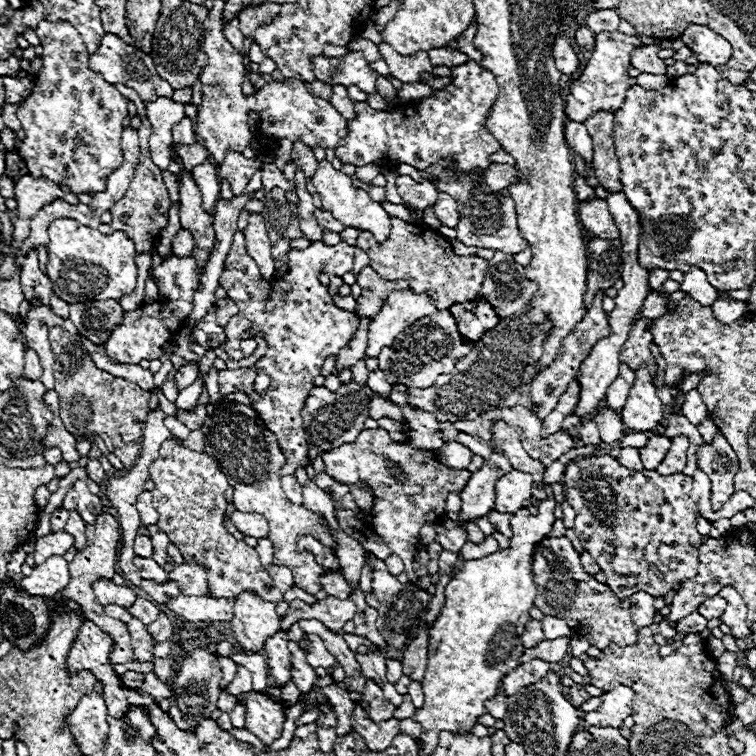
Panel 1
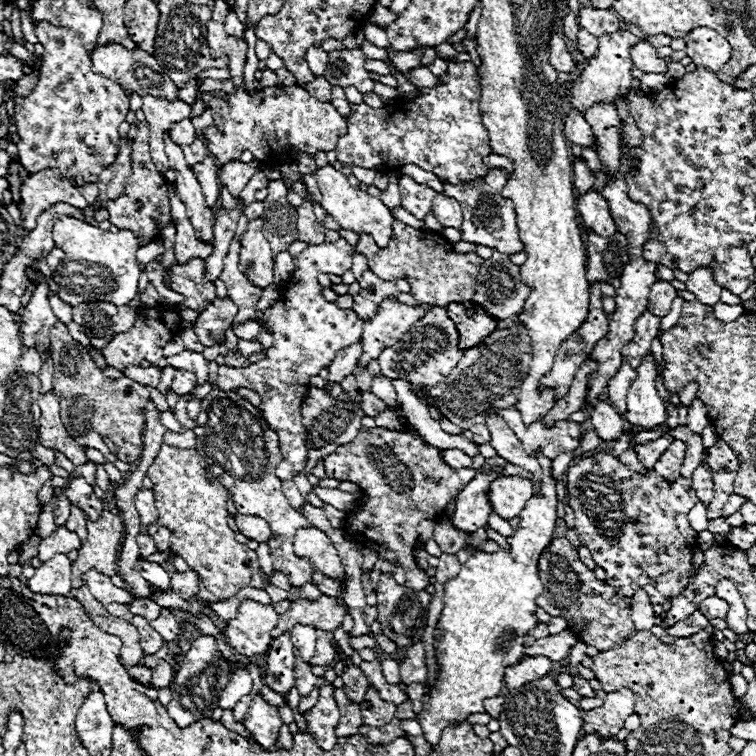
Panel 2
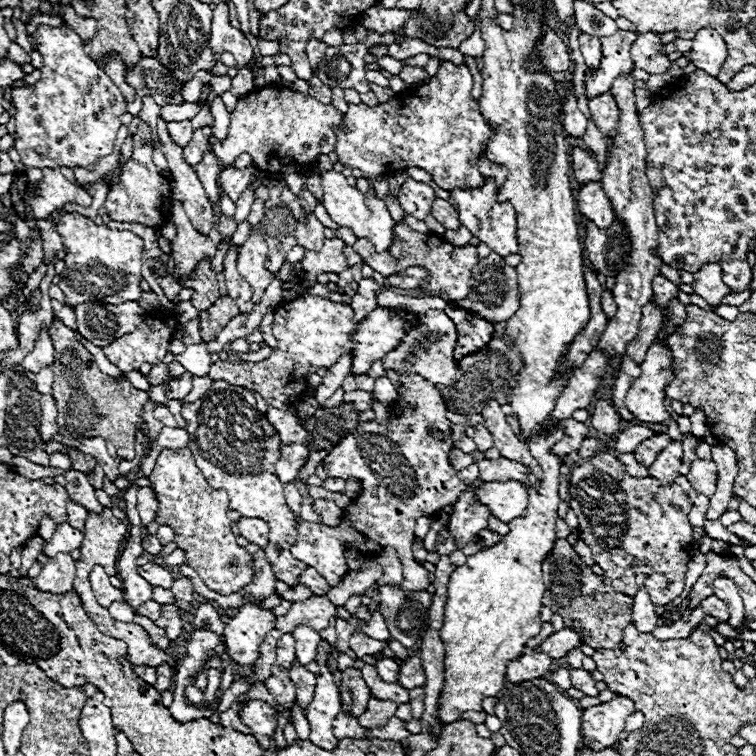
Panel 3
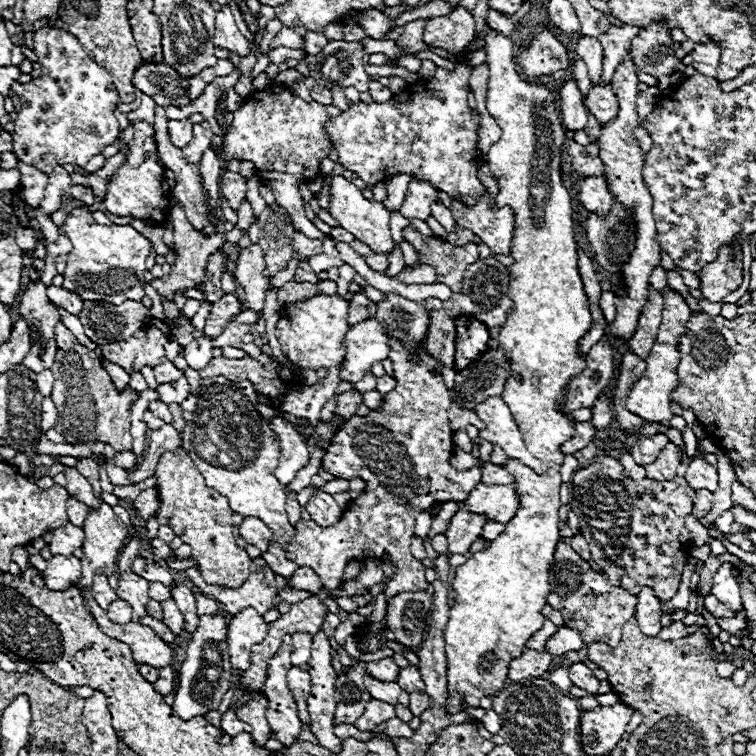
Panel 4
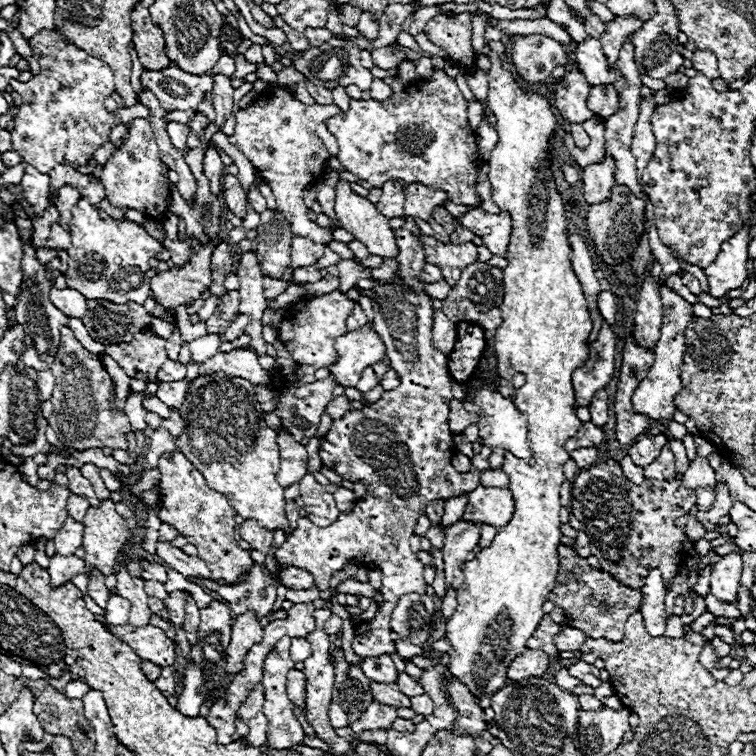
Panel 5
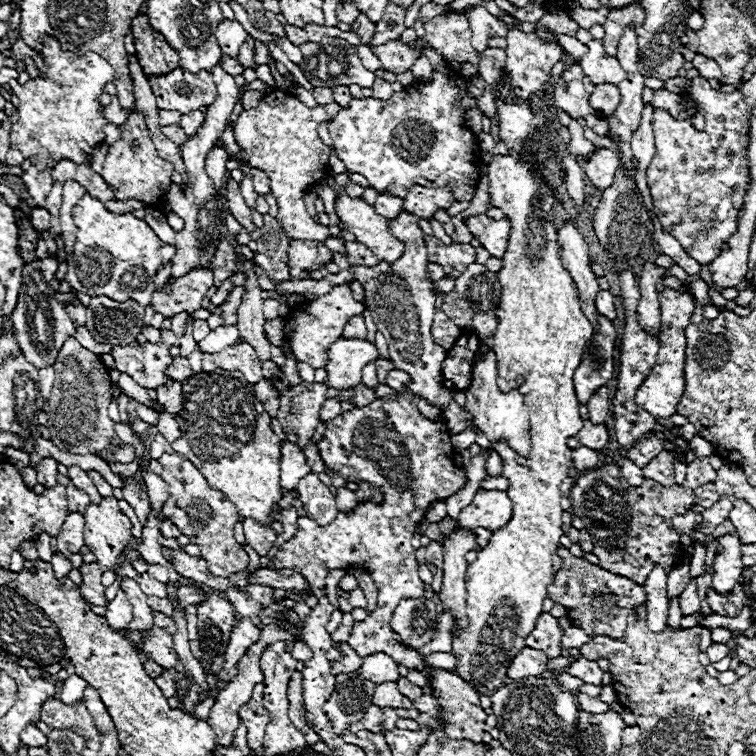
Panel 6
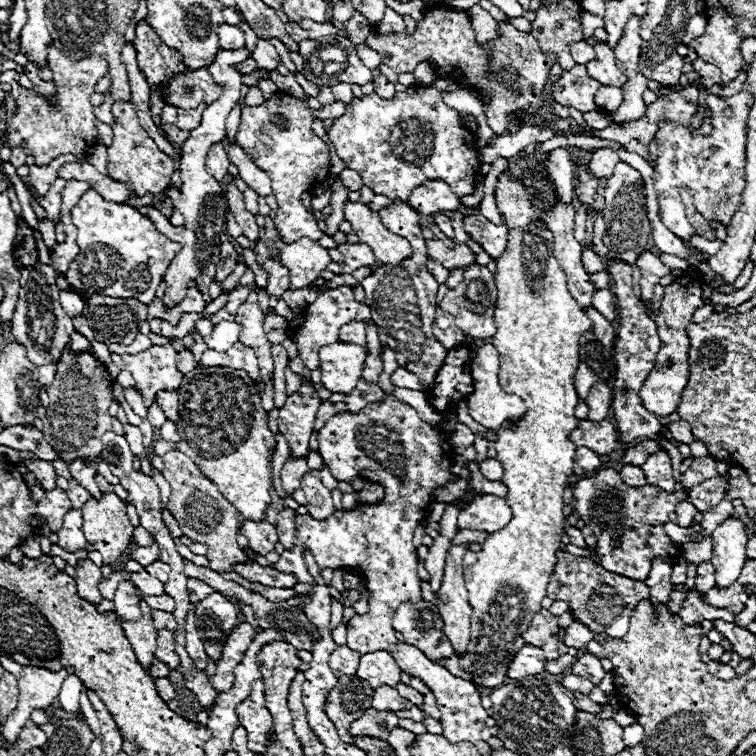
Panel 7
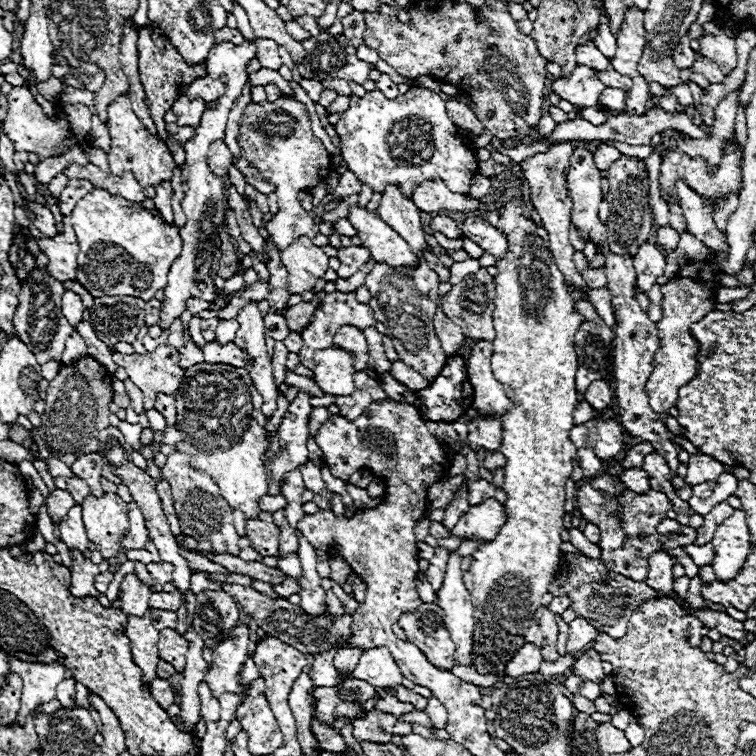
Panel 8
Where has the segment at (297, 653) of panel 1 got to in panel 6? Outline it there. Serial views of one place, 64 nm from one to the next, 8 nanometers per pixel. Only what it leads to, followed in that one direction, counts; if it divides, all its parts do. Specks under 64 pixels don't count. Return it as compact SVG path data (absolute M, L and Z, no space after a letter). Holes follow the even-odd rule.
M296 670L296 674L292 674L290 682L288 682L288 702L290 702L290 716L292 716L292 724L296 726L296 730L300 730L306 738L308 746L314 746L316 742L320 742L320 738L316 736L316 732L308 726L306 718L304 718L304 698L302 698L302 672Z

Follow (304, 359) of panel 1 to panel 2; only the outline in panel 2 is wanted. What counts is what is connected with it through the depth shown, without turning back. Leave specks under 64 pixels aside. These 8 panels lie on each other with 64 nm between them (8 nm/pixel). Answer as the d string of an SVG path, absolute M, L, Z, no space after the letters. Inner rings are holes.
M342 238L336 240L336 242L324 242L324 244L320 244L320 246L308 246L300 256L294 258L294 266L296 266L296 268L294 268L290 286L286 286L286 288L290 288L290 290L282 290L282 296L278 298L278 302L276 302L272 308L268 308L264 314L256 312L256 302L258 302L262 290L256 288L256 286L252 286L252 282L238 270L240 240L232 240L230 250L228 250L228 256L224 258L224 270L222 270L222 274L220 274L220 280L222 280L222 282L226 284L226 288L228 288L228 298L232 298L232 302L236 302L236 306L238 306L238 318L232 322L232 326L226 331L225 341L234 342L234 338L236 339L233 333L233 325L236 327L240 325L240 322L246 322L246 320L258 316L258 322L264 320L264 318L268 318L268 324L266 324L266 326L268 326L270 334L274 336L274 344L272 344L272 348L268 348L268 354L266 354L264 360L254 362L254 364L250 364L250 366L246 366L245 368L233 368L226 365L219 366L216 382L218 382L218 386L222 386L222 390L230 390L230 388L250 388L250 390L256 390L256 392L262 396L262 400L264 400L264 404L262 404L262 414L264 414L266 422L272 426L272 430L276 430L276 434L280 436L282 462L276 466L276 476L278 476L280 480L292 480L298 472L304 470L306 460L308 460L308 456L306 456L306 454L308 454L308 448L306 448L308 432L306 432L306 428L304 428L302 422L300 422L300 418L302 418L302 416L300 416L300 408L302 408L302 400L304 400L304 396L306 396L306 392L308 392L310 376L316 376L322 368L330 366L332 360L336 358L336 354L338 354L340 350L348 348L350 344L358 342L358 338L360 338L360 334L362 334L362 324L364 324L364 320L360 320L360 318L354 314L354 310L344 310L344 308L338 308L336 303L326 302L326 300L322 298L322 294L320 294L320 284L318 284L318 280L316 280L316 276L318 276L320 272L328 272L328 274L338 274L338 276L342 276L342 274L344 274L346 270L350 270L350 266L352 266L352 254L354 254L354 246L350 246L350 244L348 244L346 240L342 240Z

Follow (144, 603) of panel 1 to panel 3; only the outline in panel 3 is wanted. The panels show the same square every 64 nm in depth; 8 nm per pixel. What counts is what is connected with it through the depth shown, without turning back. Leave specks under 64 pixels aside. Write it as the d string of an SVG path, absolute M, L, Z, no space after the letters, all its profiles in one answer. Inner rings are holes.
M148 600L144 606L138 608L138 612L148 616L148 618L152 618L152 620L158 620L160 618L160 604L154 602L154 600Z

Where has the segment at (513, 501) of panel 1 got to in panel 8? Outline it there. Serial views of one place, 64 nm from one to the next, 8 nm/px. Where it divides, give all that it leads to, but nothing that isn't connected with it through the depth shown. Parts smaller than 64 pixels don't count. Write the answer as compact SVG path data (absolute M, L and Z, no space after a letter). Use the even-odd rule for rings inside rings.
M490 498L478 506L470 506L470 510L452 528L452 536L484 544L496 538L504 522L506 522L504 506L498 504L494 498Z

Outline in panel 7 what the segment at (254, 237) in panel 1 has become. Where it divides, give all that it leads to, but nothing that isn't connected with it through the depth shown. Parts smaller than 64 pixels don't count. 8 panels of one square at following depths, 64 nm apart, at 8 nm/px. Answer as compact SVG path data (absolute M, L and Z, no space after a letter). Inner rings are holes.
M252 290L248 300L238 308L236 322L240 324L240 336L238 342L244 346L252 348L258 362L260 362L260 378L256 382L264 382L264 390L260 392L262 396L262 408L270 412L274 408L274 386L272 386L272 356L270 356L270 342L264 334L262 322L264 322L264 312L258 306L258 294Z

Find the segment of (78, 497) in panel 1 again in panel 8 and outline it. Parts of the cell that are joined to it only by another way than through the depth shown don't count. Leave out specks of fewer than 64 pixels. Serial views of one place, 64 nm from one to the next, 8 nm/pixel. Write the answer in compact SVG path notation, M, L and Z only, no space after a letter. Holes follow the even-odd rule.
M100 452L82 454L82 456L78 456L76 462L72 464L72 472L74 472L78 478L84 478L84 480L88 482L90 494L94 494L94 496L104 494L104 490L102 490L102 486L100 486L102 468L104 468L104 462L102 462L102 454L100 454Z

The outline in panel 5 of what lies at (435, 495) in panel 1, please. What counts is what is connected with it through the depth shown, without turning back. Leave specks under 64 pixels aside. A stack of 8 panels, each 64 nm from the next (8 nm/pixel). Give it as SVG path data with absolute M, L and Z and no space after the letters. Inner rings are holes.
M404 218L404 226L396 230L396 242L400 246L400 254L396 256L398 260L398 276L396 280L402 286L374 286L374 330L382 336L388 348L388 360L390 368L396 370L400 376L400 386L384 392L384 396L370 404L364 406L362 410L348 410L340 420L334 420L328 434L322 440L320 446L320 458L324 466L340 474L344 480L358 482L362 480L368 486L368 494L364 500L356 502L352 512L342 514L334 524L326 528L314 526L308 518L298 520L298 528L288 536L288 540L276 550L276 562L278 564L288 564L296 566L302 570L308 570L312 574L314 584L318 590L328 590L330 588L330 576L336 570L342 570L348 562L356 560L364 566L374 566L382 574L382 602L376 616L368 622L362 622L356 626L356 636L352 640L352 648L360 658L366 658L368 654L394 654L396 646L394 640L390 638L390 614L398 602L400 596L404 594L426 594L428 584L424 582L424 564L416 558L416 554L410 550L410 538L414 536L414 526L418 522L420 510L424 514L424 508L432 500L448 500L454 496L460 496L464 492L472 492L480 484L480 474L477 471L456 472L452 466L452 456L454 456L454 442L452 442L452 432L448 428L448 404L452 400L452 384L450 384L450 374L448 374L448 358L432 346L432 318L434 318L434 308L432 308L432 298L424 294L426 282L420 282L420 274L426 264L424 248L418 242L420 230L414 222L414 218ZM408 288L408 290L404 290ZM390 338L396 340L396 348L390 348Z

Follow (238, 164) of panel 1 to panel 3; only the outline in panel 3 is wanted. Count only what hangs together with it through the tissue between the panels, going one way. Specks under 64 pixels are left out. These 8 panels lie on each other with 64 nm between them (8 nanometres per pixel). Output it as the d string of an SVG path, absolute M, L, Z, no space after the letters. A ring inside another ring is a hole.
M232 166L224 168L224 172L220 174L220 188L222 188L222 192L236 204L236 200L242 196L242 192L252 182L252 174L254 172L256 172L254 166L242 168L242 170L234 170Z

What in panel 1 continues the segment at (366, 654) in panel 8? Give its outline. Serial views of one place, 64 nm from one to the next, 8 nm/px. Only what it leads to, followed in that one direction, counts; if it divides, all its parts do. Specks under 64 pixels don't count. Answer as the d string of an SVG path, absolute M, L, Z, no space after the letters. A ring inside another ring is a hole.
M386 660L386 678L390 684L396 684L402 676L402 664L398 660Z

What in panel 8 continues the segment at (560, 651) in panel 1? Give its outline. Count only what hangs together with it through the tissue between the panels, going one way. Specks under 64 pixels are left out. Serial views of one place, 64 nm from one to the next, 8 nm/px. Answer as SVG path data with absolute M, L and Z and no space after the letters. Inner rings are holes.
M576 618L570 622L570 636L566 642L566 652L568 654L580 654L584 652L584 648L590 646L590 642L594 642L598 636L598 630L586 622L586 618Z

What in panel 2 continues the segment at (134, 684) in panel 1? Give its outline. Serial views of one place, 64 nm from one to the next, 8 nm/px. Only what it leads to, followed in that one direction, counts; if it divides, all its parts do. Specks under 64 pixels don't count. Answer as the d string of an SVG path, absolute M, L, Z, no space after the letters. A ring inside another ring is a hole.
M132 666L128 668L128 672L136 678L136 682L144 682L144 684L152 682L152 670L146 666Z

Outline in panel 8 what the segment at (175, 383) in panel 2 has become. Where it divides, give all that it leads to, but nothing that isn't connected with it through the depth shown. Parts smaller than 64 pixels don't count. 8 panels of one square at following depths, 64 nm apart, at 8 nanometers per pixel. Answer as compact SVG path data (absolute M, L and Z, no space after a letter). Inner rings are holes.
M158 394L154 408L166 418L166 424L168 426L174 426L176 424L176 400L174 400L174 396Z

